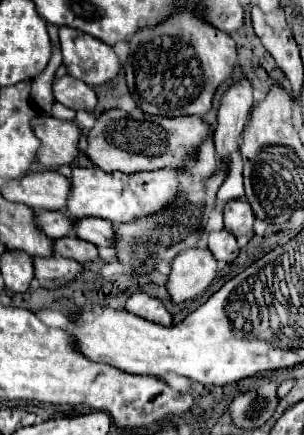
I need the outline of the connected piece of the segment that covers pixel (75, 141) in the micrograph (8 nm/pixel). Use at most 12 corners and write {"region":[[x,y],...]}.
{"region":[[37,115],[41,141],[35,159],[45,167],[69,165],[83,135],[75,123]]}

